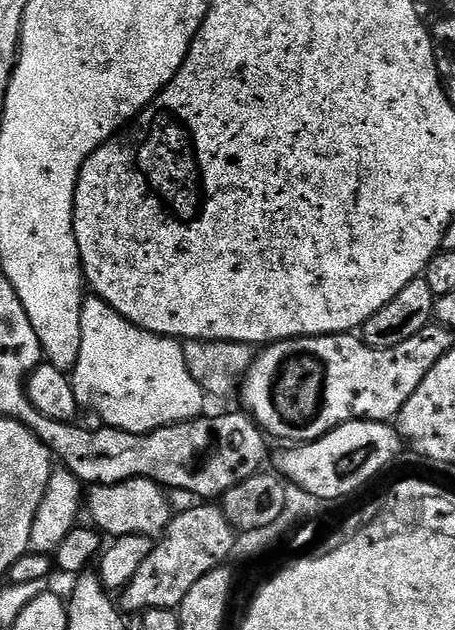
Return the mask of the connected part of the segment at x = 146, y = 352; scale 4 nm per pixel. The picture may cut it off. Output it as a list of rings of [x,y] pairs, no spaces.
[[[96,297],[86,298],[82,302],[79,329],[79,361],[71,372],[75,397],[84,410],[86,407],[94,411],[104,426],[127,433],[147,434],[163,426],[198,418],[206,410],[205,390],[197,384],[195,377],[191,377],[191,373],[187,373],[187,357],[183,357],[183,346],[178,340],[137,327],[124,319],[114,307]]]

